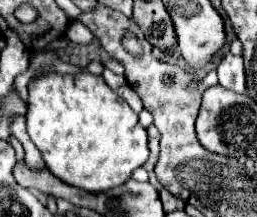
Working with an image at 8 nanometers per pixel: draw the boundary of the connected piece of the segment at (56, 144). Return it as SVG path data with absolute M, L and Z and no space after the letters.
M49 73L33 79L29 83L29 111L27 111L27 133L35 147L41 151L49 171L83 191L107 191L129 181L131 173L141 167L149 157L147 131L139 125L138 115L131 107L117 97L115 91L107 87L103 77L79 73L79 75L59 75Z

